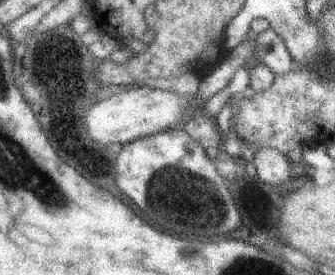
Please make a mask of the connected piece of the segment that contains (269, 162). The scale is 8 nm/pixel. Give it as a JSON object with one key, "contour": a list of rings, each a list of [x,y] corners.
{"contour":[[[257,148],[253,151],[252,165],[262,183],[278,185],[288,179],[289,164],[287,156],[276,149]]]}

